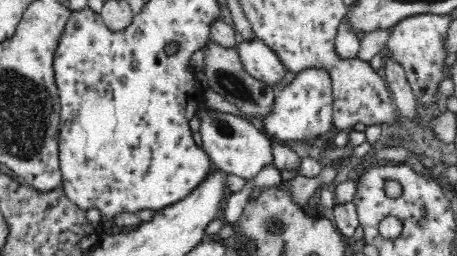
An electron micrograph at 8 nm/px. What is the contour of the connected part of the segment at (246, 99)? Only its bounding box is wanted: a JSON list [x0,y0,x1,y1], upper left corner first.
[202,39,276,122]

